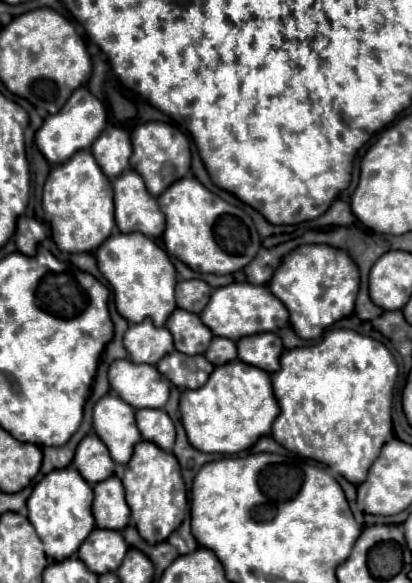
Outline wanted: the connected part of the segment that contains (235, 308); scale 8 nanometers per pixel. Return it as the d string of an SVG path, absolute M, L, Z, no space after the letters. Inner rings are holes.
M250 282L242 284L228 284L220 286L214 290L206 310L200 314L202 322L212 330L214 336L224 336L230 340L238 340L250 334L260 334L260 332L276 332L280 326L288 322L288 310L270 294L266 286L254 286Z

